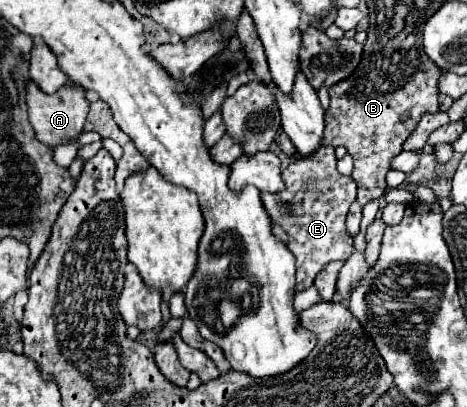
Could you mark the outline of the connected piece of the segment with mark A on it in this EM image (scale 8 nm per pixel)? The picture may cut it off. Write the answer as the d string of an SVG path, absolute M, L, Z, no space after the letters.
M27 82L27 112L31 126L35 130L35 136L49 146L59 146L63 142L75 142L83 130L87 112L89 112L89 100L85 98L85 90L81 86L63 86L55 94L45 94L39 90L35 82Z

